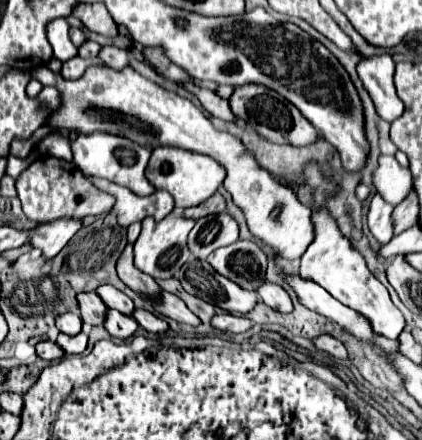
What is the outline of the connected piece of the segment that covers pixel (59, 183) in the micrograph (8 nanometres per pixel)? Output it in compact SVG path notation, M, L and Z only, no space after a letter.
M37 158L33 166L29 166L29 170L21 174L21 178L17 178L17 194L23 204L25 216L39 224L59 218L85 218L107 214L115 204L115 198L109 192L103 192L95 188L89 180L85 180L73 162L57 158Z

